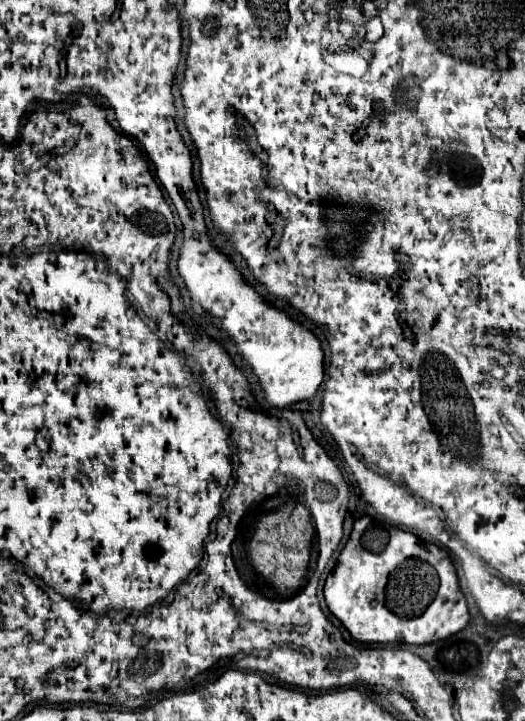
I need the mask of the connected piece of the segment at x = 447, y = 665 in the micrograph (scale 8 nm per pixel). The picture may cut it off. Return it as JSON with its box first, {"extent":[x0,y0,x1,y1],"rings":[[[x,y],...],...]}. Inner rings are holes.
{"extent":[415,593,497,677],"rings":[[[467,593],[467,599],[469,599],[469,607],[471,607],[471,619],[469,619],[467,629],[463,629],[461,633],[455,633],[453,637],[449,637],[445,641],[435,641],[435,643],[429,643],[429,645],[419,645],[415,649],[415,653],[419,657],[423,657],[439,677],[441,675],[449,675],[449,677],[453,677],[453,675],[465,675],[467,671],[473,673],[473,675],[481,673],[481,669],[485,667],[489,649],[497,641],[495,629],[485,621],[485,617],[477,609],[475,601],[473,601],[473,597],[469,593]]]}

